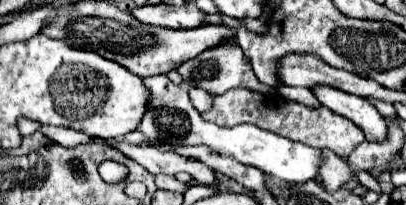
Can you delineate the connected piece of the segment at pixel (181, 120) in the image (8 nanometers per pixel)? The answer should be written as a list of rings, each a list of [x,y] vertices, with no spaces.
[[[150,76],[142,78],[150,92],[150,106],[138,126],[138,130],[152,142],[160,142],[158,148],[172,150],[174,146],[200,146],[206,144],[212,152],[220,156],[228,156],[248,166],[256,166],[266,174],[274,174],[284,182],[306,182],[318,176],[320,168],[320,150],[310,148],[306,144],[282,138],[274,132],[266,132],[254,124],[236,124],[232,128],[218,126],[214,122],[202,120],[202,114],[190,104],[188,92],[184,86],[172,84],[166,76]]]

